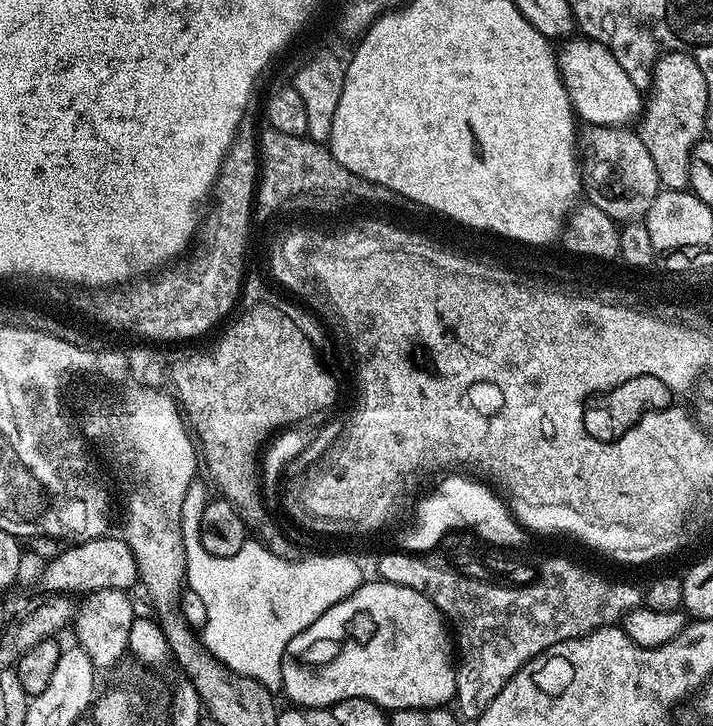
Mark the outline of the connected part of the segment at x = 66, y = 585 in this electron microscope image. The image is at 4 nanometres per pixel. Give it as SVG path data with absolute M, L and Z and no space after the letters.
M105 534L96 540L86 540L73 543L73 548L65 547L44 565L38 584L48 591L48 594L87 594L100 589L123 588L132 590L137 587L138 577L135 558L130 546L119 535Z

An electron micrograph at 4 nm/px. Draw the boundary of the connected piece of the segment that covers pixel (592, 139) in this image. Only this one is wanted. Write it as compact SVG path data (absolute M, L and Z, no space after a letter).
M590 124L578 136L578 164L583 195L588 195L585 196L587 203L598 206L598 210L617 222L639 221L650 210L650 206L654 206L654 198L662 191L658 170L654 170L654 161L650 159L646 146L642 146L639 131L632 129L631 132L630 129L614 124Z

